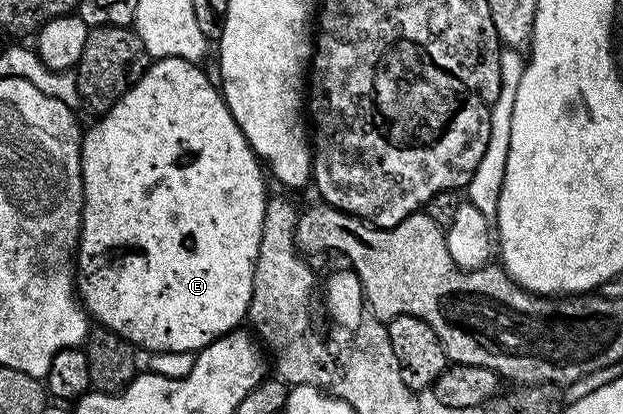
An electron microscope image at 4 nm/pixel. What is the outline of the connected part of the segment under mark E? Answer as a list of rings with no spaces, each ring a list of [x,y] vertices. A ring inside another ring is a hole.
[[[183,58],[153,60],[145,73],[133,83],[133,87],[127,90],[127,94],[112,104],[90,128],[86,127],[81,138],[81,177],[85,183],[85,201],[81,215],[81,240],[77,244],[75,261],[77,294],[86,313],[100,327],[119,334],[138,349],[146,348],[149,354],[200,352],[213,340],[234,331],[240,325],[237,323],[246,319],[252,302],[253,271],[263,238],[266,173],[249,139],[242,134],[231,110],[225,105],[224,96],[215,87],[214,81],[213,84],[209,81],[208,74],[201,67],[200,63]]]

